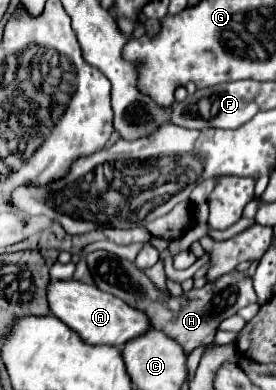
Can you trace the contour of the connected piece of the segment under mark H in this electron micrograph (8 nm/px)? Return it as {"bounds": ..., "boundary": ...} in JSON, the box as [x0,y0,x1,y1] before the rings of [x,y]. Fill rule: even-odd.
{"bounds":[86,250,256,352],"boundary":[[[106,250],[86,254],[86,262],[88,262],[88,270],[94,278],[94,284],[100,290],[122,298],[124,302],[128,302],[130,306],[136,306],[138,310],[144,310],[152,318],[152,326],[156,330],[162,330],[164,334],[168,334],[170,338],[180,342],[184,346],[184,350],[188,350],[188,352],[192,352],[196,346],[214,344],[214,334],[216,334],[218,324],[224,318],[234,316],[240,308],[256,302],[252,278],[238,270],[232,270],[232,272],[220,276],[216,282],[208,282],[198,292],[190,290],[190,292],[186,292],[184,298],[174,298],[172,294],[158,292],[156,286],[148,280],[148,276],[140,268],[136,268],[136,264],[122,260]]]}

